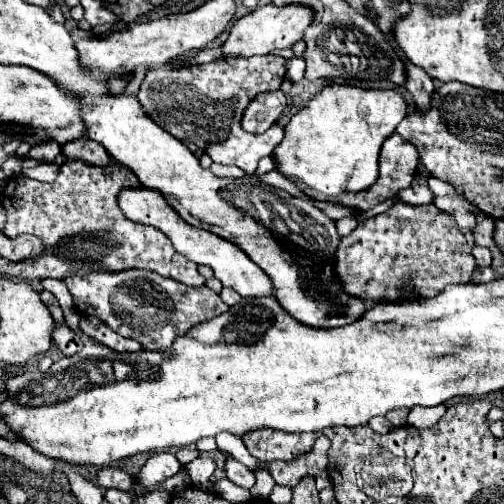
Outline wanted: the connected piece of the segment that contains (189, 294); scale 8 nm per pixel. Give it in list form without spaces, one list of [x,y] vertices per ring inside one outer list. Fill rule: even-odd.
[[[100,270],[84,276],[70,276],[64,282],[80,314],[98,316],[114,332],[118,332],[120,328],[120,336],[138,340],[144,346],[144,350],[170,348],[176,336],[184,336],[184,332],[190,332],[196,324],[212,320],[230,310],[222,302],[222,298],[208,286],[188,288],[186,284],[180,284],[172,278],[164,278],[150,270]]]

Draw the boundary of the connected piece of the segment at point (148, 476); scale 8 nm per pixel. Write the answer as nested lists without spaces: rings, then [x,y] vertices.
[[[160,452],[160,454],[154,454],[146,460],[144,468],[138,474],[138,482],[148,492],[152,492],[158,482],[174,476],[178,470],[180,470],[180,462],[176,460],[176,456],[172,452]]]

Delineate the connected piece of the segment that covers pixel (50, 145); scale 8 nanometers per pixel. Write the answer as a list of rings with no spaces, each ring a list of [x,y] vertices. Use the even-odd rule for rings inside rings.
[[[47,141],[39,146],[33,147],[29,152],[29,157],[45,162],[52,162],[61,153],[61,146],[53,141]]]

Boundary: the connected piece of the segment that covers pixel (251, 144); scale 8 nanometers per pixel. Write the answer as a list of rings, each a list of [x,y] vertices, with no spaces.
[[[282,56],[218,58],[200,66],[164,66],[148,70],[138,90],[138,100],[148,116],[178,140],[192,140],[212,162],[234,164],[248,174],[256,172],[258,160],[270,156],[278,142],[268,142],[268,134],[248,134],[240,128],[240,116],[260,92],[278,90],[284,82],[288,60]]]

